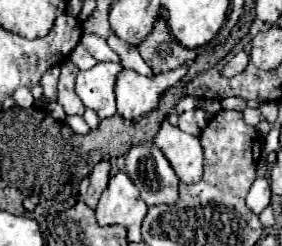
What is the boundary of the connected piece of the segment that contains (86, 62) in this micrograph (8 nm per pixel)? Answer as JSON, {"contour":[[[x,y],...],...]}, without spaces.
{"contour":[[[78,44],[74,50],[72,50],[72,56],[70,56],[70,62],[76,64],[80,70],[88,70],[96,64],[96,60],[92,56],[88,56],[88,52],[84,50],[82,44]]]}

